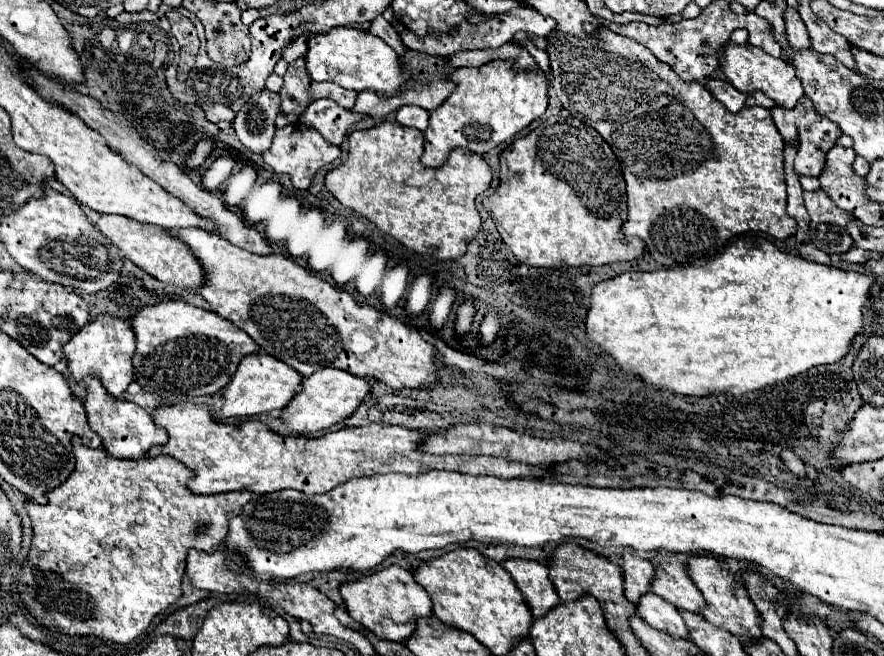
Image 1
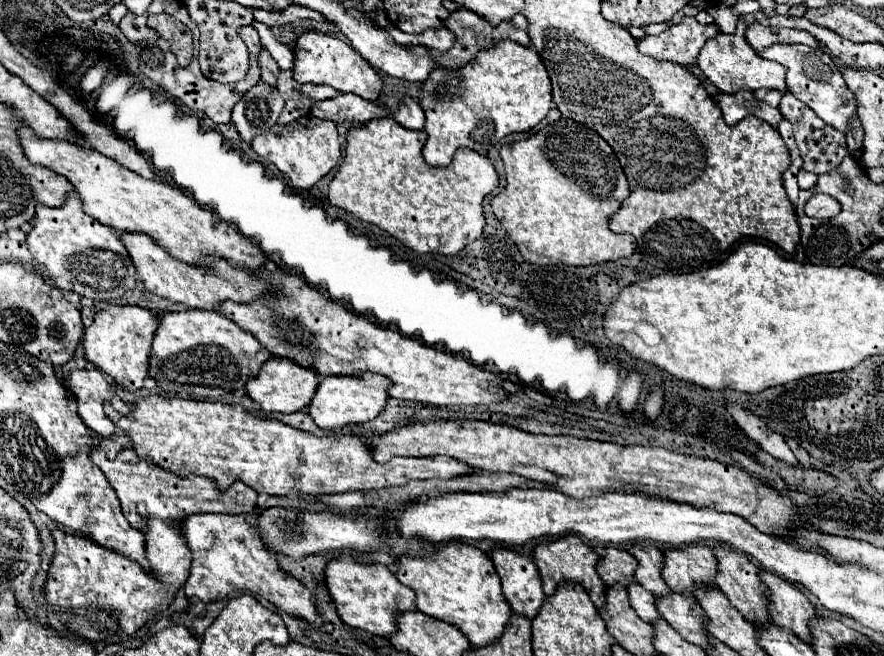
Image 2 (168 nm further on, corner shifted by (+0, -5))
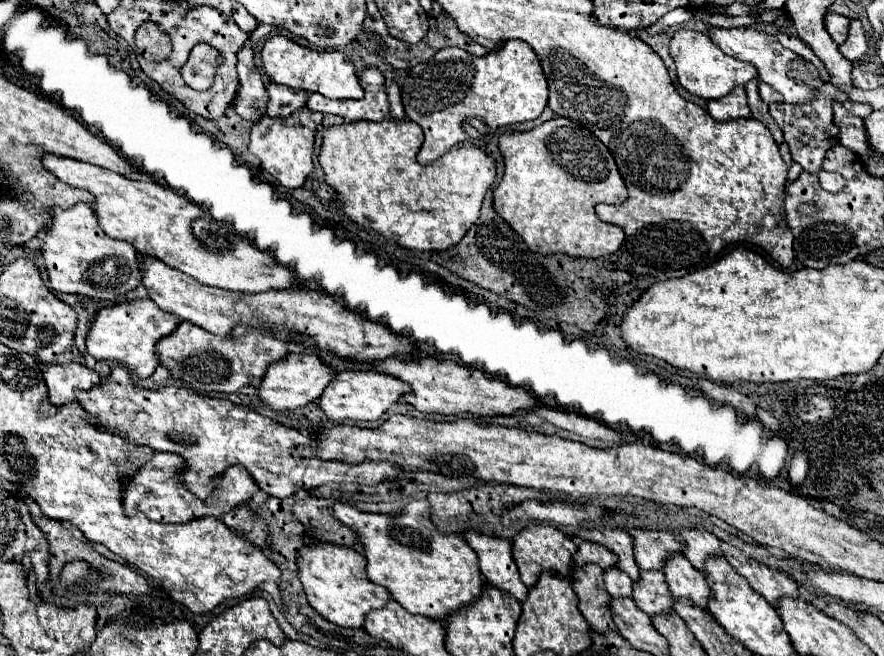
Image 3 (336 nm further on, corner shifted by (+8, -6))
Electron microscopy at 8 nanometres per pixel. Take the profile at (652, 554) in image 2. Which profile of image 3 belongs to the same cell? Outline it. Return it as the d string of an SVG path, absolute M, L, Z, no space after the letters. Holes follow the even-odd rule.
M589 528L577 530L573 536L589 542L597 542L607 546L617 554L617 566L629 574L631 580L639 580L639 566L633 558L633 538L621 528Z

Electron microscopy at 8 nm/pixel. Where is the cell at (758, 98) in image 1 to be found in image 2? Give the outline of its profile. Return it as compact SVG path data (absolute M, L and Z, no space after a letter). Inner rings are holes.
M761 89L755 93L755 99L771 105L771 107L777 107L779 101L781 101L781 93L779 91L769 91L769 89Z

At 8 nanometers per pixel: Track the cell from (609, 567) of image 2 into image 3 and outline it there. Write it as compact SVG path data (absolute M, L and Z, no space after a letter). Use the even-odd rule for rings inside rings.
M581 542L575 556L573 556L573 562L575 564L585 564L585 562L593 562L593 564L599 564L601 568L611 568L617 564L615 560L617 556L609 552L609 548L601 546L601 544L595 544L595 542Z

